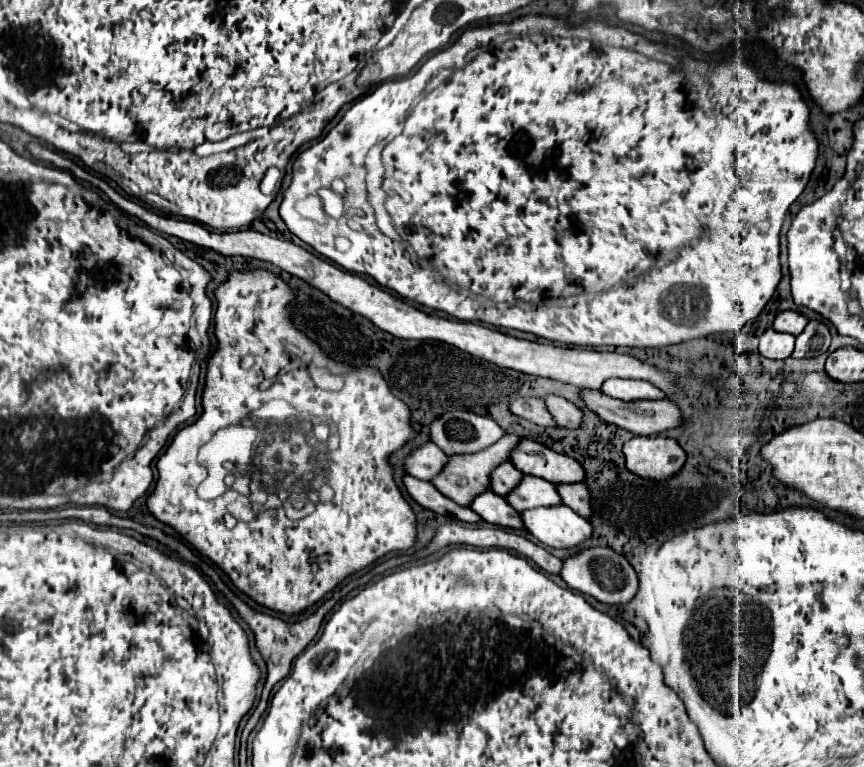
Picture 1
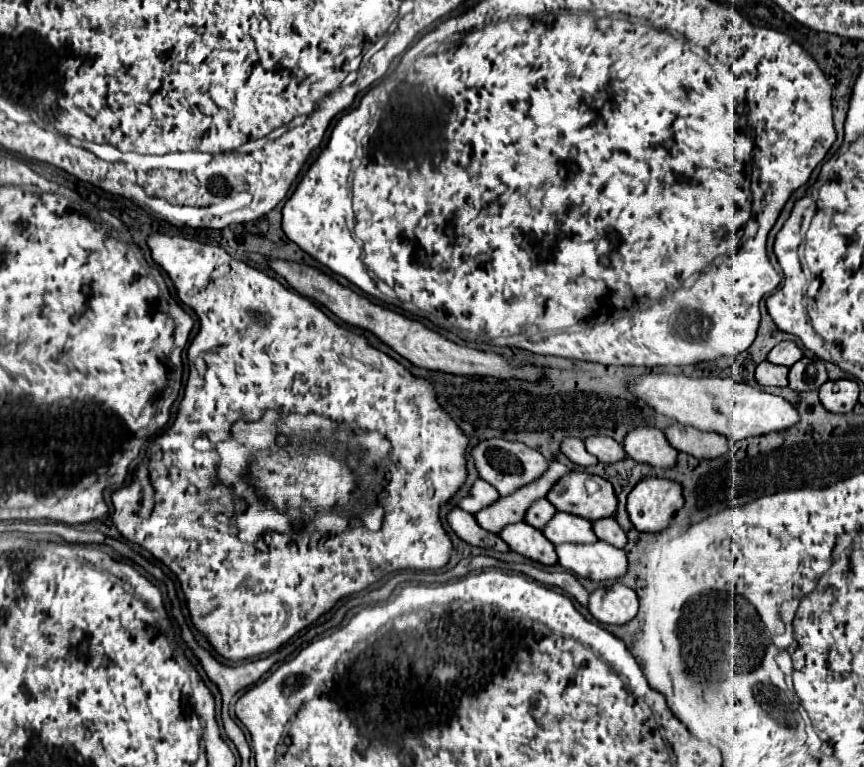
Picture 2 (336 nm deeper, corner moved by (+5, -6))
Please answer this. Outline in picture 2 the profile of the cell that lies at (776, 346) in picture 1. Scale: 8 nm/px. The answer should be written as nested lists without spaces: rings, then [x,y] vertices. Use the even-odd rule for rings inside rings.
[[[763,360],[755,370],[755,378],[761,386],[787,386],[787,374],[787,366],[771,364],[769,360]]]

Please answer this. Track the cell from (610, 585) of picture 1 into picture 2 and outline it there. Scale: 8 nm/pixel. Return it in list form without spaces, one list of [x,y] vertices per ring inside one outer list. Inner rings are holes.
[[[621,582],[603,584],[589,594],[589,612],[601,624],[627,624],[639,610],[635,590]]]

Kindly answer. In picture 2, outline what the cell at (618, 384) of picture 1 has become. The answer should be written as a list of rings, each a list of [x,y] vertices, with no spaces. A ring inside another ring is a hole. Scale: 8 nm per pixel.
[[[637,426],[625,434],[625,452],[637,460],[653,466],[673,466],[677,450],[669,446],[667,438],[655,426]]]

